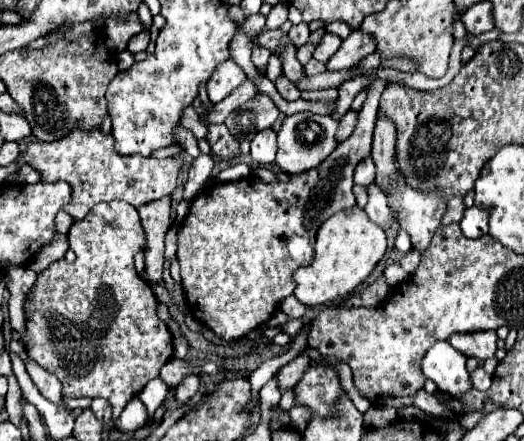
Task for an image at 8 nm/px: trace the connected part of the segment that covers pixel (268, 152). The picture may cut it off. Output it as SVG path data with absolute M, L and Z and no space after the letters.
M262 130L254 136L250 142L252 148L252 160L258 164L272 164L276 156L276 132L274 130Z

